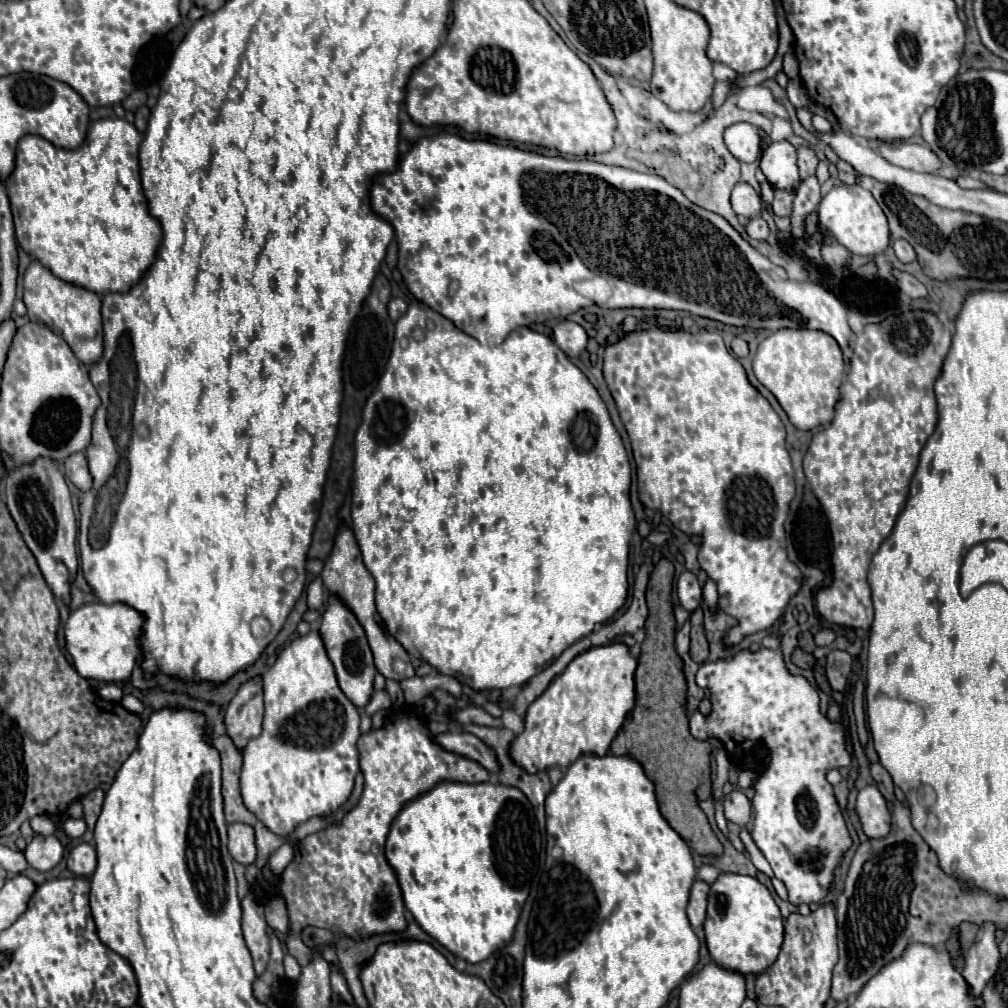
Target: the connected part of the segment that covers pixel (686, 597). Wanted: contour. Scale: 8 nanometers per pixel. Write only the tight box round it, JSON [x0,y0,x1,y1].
[678,571,702,611]

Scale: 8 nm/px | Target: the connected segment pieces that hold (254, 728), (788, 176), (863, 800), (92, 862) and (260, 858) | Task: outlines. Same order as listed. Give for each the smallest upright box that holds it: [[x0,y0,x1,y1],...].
[[226,675,262,749],[760,141,800,189],[856,785,890,839],[68,843,96,877],[254,821,283,867]]

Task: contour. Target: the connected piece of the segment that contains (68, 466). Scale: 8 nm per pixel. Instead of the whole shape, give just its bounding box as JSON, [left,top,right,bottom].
[64,453,92,493]

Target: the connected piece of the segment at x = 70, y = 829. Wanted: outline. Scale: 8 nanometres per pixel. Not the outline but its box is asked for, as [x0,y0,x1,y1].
[62,817,86,837]

